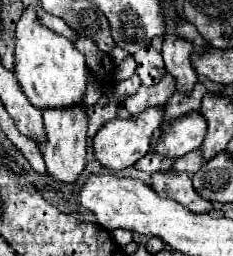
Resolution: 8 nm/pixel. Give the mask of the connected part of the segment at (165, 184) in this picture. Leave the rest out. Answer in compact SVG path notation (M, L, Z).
M173 171L153 173L151 179L153 179L153 189L157 191L157 195L175 199L177 203L181 203L193 213L209 213L213 209L211 201L199 197L197 191L193 191L189 173L173 173Z

